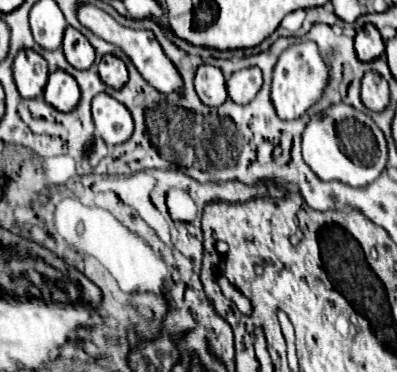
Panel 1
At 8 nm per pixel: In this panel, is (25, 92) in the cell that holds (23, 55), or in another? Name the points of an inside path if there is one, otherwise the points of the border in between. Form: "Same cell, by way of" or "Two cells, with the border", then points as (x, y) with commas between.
Same cell, by way of (25, 73)

